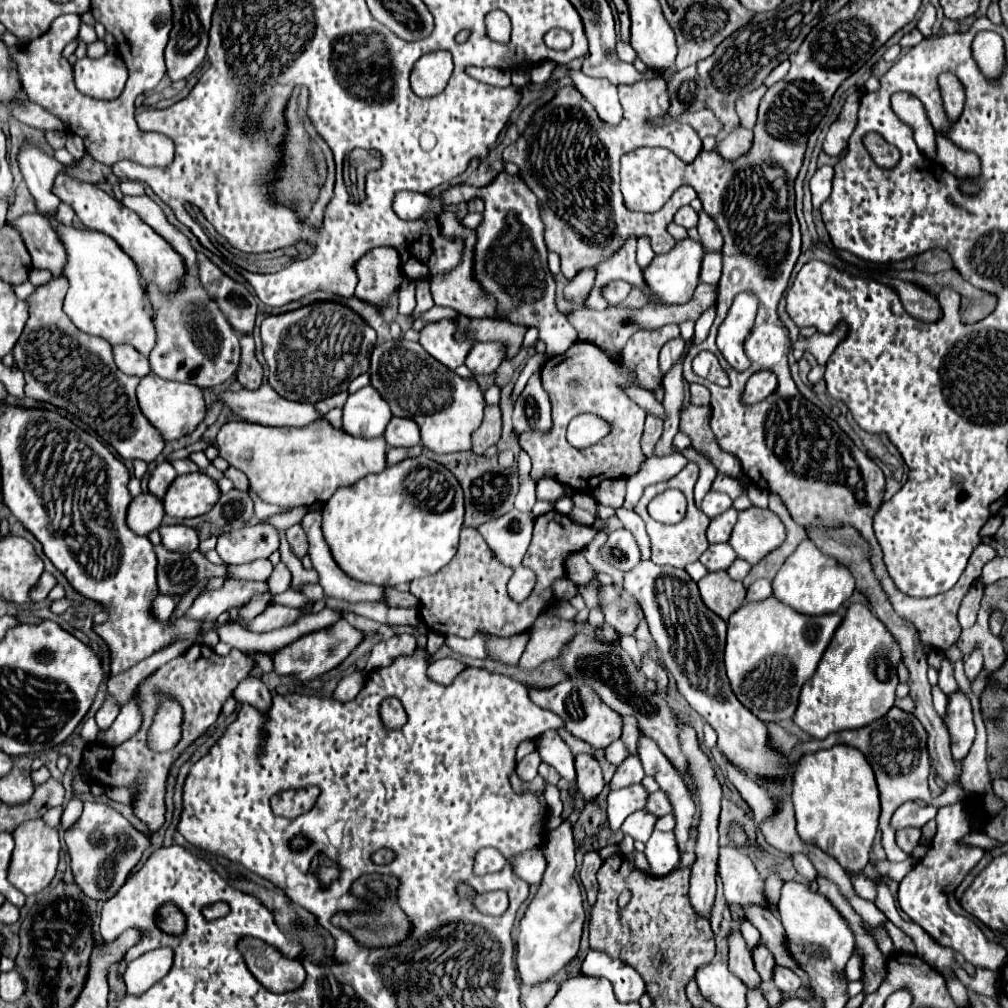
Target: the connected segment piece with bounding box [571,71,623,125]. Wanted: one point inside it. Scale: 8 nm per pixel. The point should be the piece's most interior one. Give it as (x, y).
(600, 93)

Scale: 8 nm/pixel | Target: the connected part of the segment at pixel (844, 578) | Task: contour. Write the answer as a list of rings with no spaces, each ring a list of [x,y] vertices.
[[[811,541],[799,543],[799,547],[785,559],[773,581],[773,595],[803,615],[835,613],[853,595],[853,589],[855,579],[851,571],[837,559],[823,555]]]

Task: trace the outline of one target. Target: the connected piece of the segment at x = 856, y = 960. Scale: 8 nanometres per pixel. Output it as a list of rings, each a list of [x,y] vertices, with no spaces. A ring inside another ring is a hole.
[[[853,955],[845,967],[845,976],[849,982],[856,981],[862,978],[862,958],[858,955]]]

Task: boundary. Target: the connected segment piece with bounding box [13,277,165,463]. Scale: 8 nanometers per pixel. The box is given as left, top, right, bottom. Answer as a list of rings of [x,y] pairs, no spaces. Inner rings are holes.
[[[55,277],[47,285],[37,287],[37,291],[27,299],[31,303],[31,317],[13,349],[15,365],[25,375],[25,395],[37,403],[49,403],[73,413],[87,423],[101,441],[109,443],[121,459],[141,459],[145,463],[155,461],[163,451],[165,441],[161,441],[159,431],[151,427],[143,413],[135,413],[139,411],[135,389],[141,379],[129,377],[115,367],[115,359],[111,355],[113,347],[105,339],[85,335],[71,323],[63,311],[65,293],[67,279]],[[45,329],[59,331],[53,335],[49,331],[49,335],[45,335]]]

